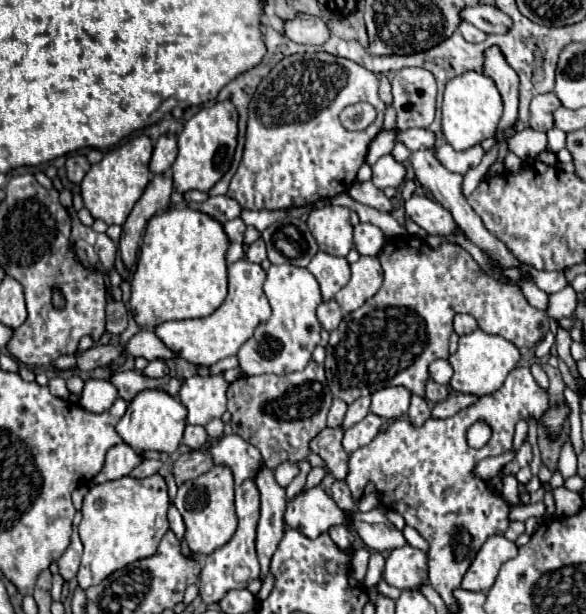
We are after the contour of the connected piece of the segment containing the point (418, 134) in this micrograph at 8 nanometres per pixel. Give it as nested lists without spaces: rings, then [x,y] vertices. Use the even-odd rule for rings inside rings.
[[[428,129],[396,131],[396,141],[398,141],[398,143],[404,143],[410,151],[432,149],[432,147],[434,147],[434,133],[430,133]]]

